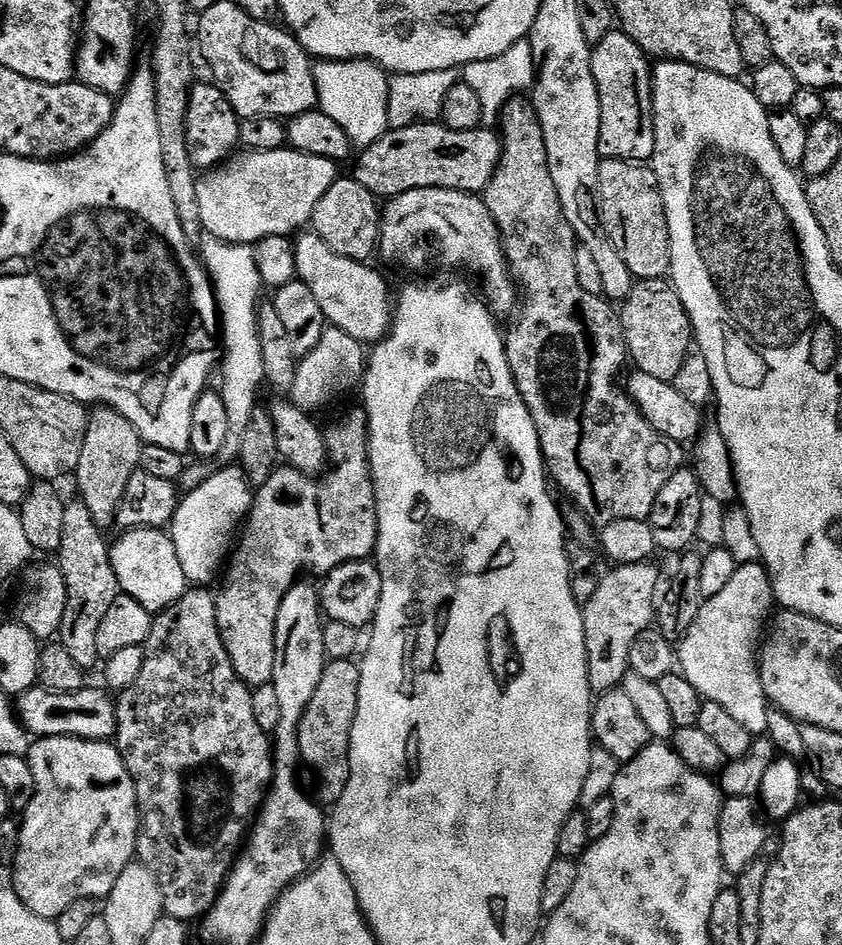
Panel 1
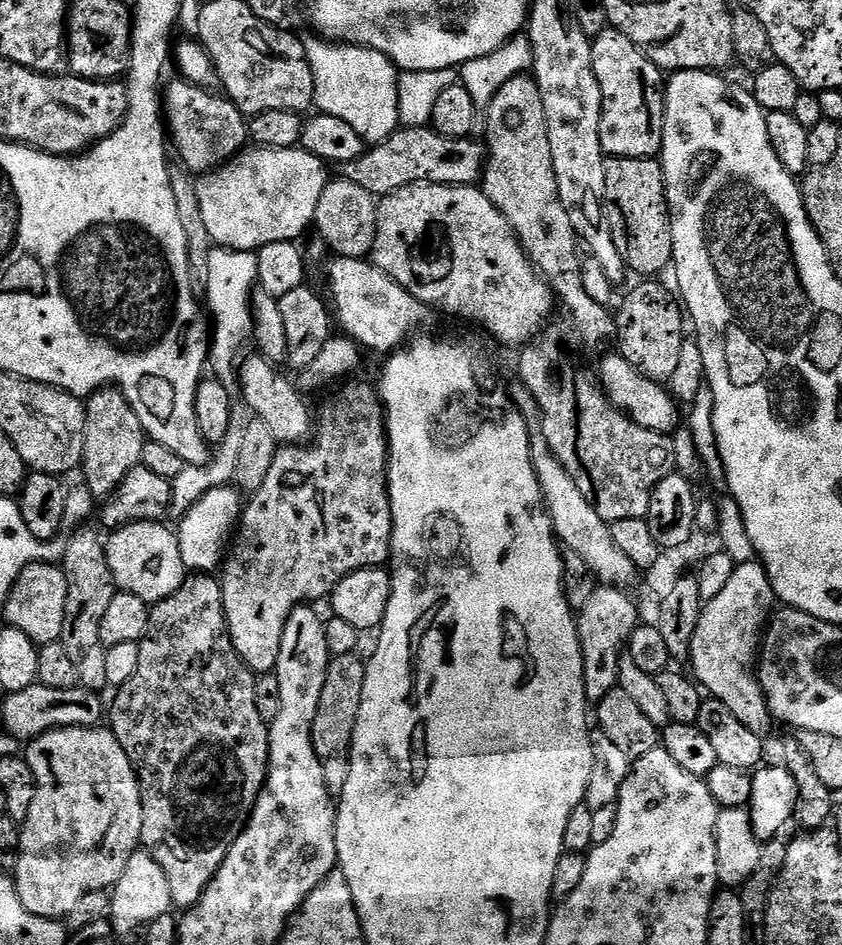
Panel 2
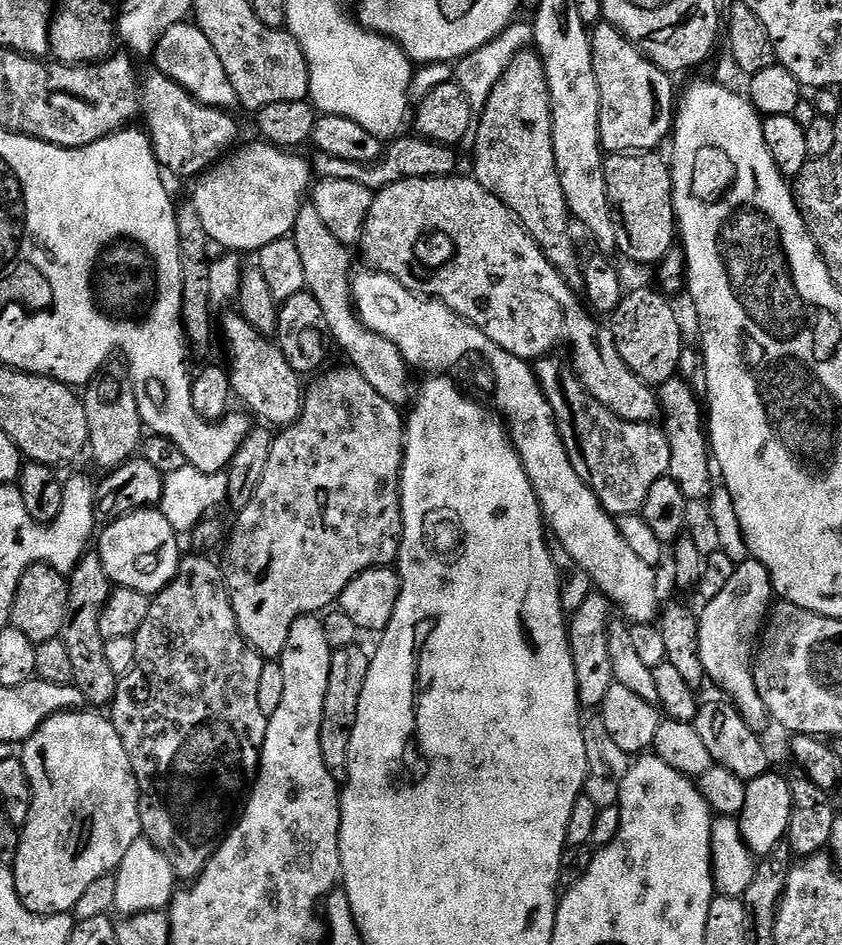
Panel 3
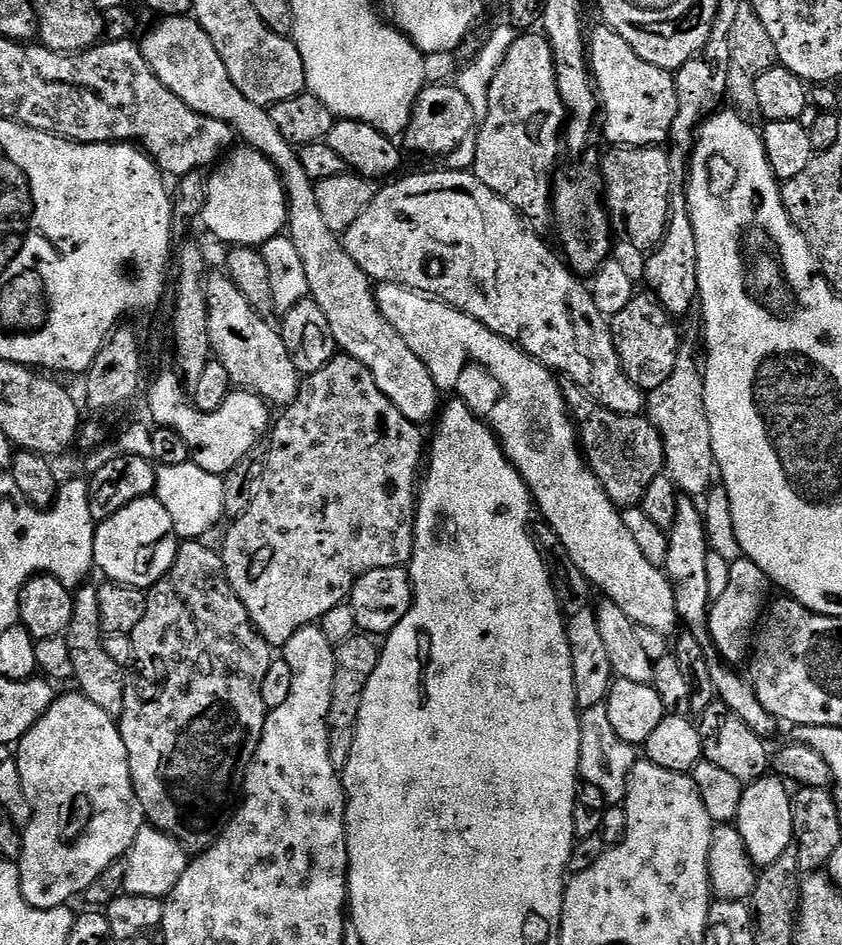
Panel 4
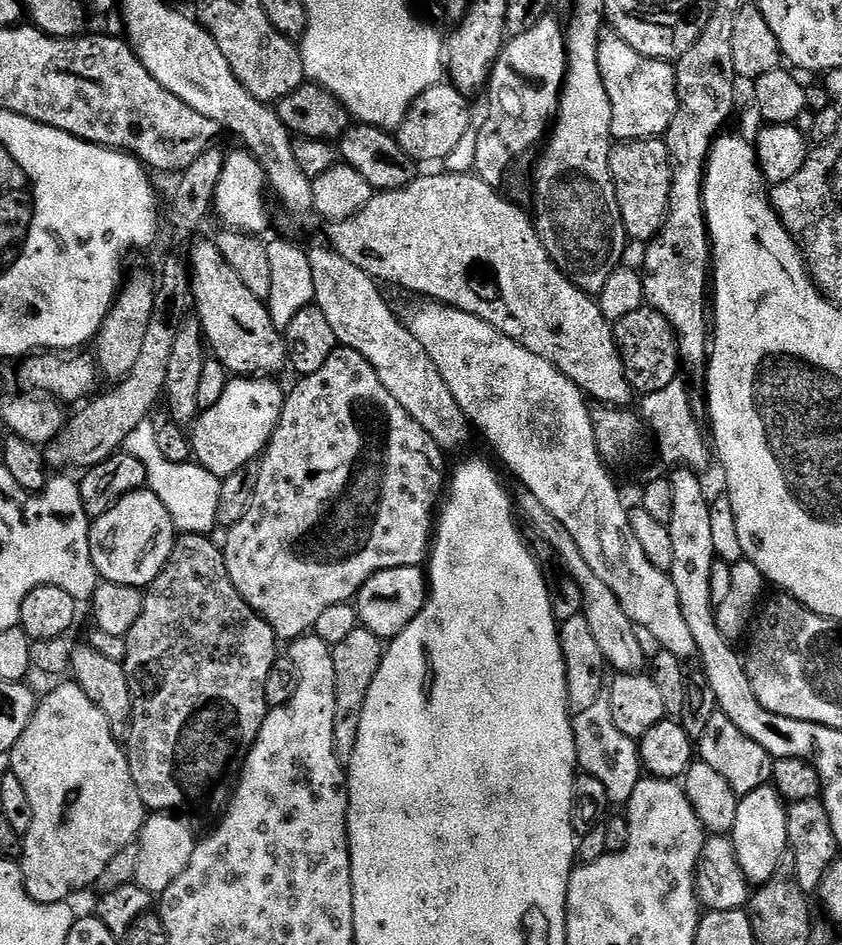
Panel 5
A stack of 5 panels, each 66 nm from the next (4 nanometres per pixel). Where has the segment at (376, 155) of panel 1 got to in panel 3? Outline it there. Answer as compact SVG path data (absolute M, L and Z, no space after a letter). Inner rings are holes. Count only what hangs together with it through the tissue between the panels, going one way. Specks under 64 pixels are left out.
M419 134L401 135L387 145L386 151L380 159L370 164L348 162L343 158L336 158L331 154L317 151L315 157L311 157L310 165L313 173L319 179L346 178L346 182L358 182L362 186L379 190L386 186L394 186L394 182L406 182L410 178L434 178L435 176L455 176L456 151L455 147L439 144L433 140L426 140Z

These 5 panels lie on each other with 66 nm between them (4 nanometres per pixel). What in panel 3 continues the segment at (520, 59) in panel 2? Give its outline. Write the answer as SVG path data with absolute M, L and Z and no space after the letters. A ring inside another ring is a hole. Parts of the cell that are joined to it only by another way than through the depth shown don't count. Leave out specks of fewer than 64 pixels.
M513 22L508 24L506 30L502 30L502 34L498 34L498 38L494 38L486 46L474 50L468 56L464 56L455 65L456 76L454 76L454 72L451 69L453 67L449 63L428 64L419 67L413 73L412 96L418 100L424 99L430 91L438 86L455 80L455 83L459 84L460 89L466 94L473 113L479 114L483 112L494 86L498 86L498 78L502 78L502 74L506 74L506 66L510 66L510 62L514 62L516 55L525 51L533 43L532 24L528 22L526 24L520 23Z

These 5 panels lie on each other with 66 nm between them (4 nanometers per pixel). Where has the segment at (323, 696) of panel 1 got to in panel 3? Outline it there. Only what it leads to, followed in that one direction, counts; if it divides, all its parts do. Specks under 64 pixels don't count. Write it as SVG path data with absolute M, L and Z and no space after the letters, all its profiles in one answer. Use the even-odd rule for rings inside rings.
M360 646L338 648L333 651L330 662L330 683L326 685L326 702L322 710L322 758L332 775L347 777L350 758L350 738L354 722L358 718L358 702L362 702L362 686L366 686L366 674L370 663L369 653Z

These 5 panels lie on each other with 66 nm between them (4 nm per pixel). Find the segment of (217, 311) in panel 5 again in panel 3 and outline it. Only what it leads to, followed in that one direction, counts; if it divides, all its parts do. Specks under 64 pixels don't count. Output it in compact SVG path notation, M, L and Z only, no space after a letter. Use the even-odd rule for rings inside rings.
M239 311L232 313L224 320L224 340L228 343L227 367L232 377L232 395L240 400L256 416L261 416L265 425L276 430L283 430L289 424L299 420L304 409L305 389L300 388L301 373L295 372L286 362L279 344L269 337L258 334ZM273 424L273 425L272 425Z

